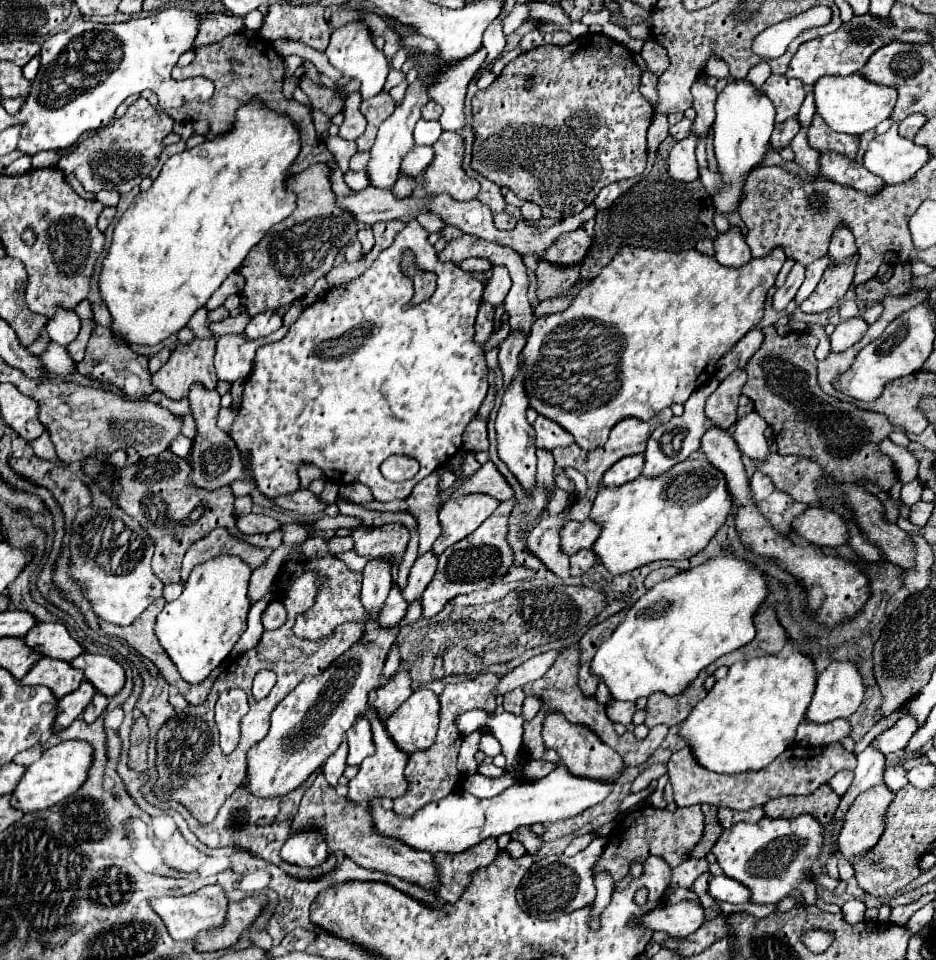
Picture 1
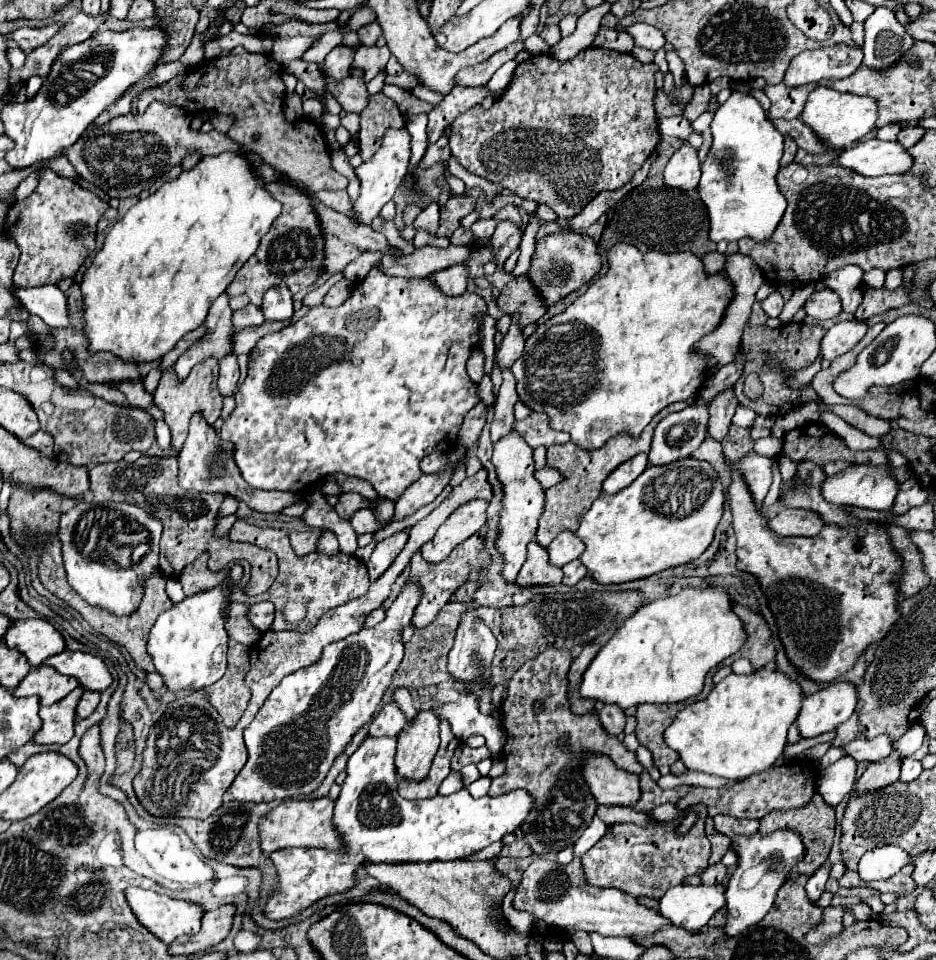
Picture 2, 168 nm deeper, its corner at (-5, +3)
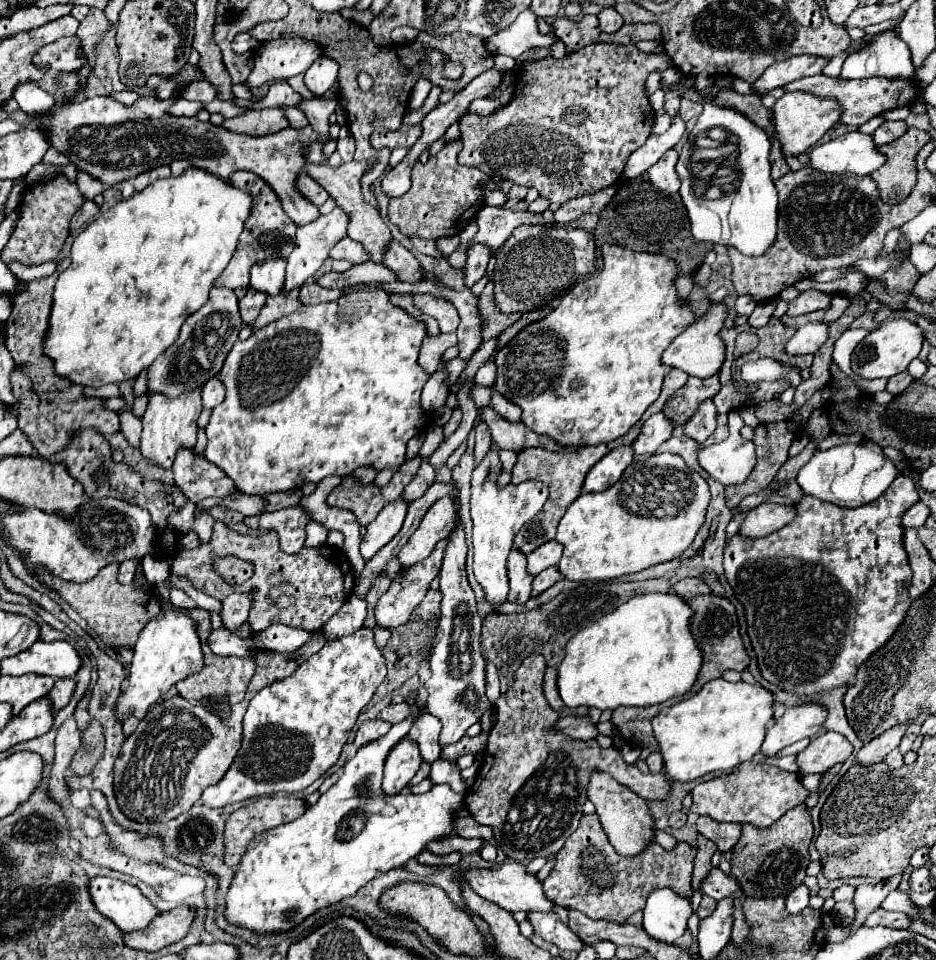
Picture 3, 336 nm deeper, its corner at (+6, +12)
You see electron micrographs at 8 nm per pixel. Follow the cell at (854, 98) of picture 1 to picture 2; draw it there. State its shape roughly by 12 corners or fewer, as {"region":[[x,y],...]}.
{"region":[[818,86],[800,118],[828,146],[874,130],[878,102]]}

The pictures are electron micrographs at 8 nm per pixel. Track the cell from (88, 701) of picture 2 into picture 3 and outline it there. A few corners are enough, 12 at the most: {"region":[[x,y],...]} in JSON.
{"region":[[55,679],[51,693],[53,711],[69,703],[75,679]]}

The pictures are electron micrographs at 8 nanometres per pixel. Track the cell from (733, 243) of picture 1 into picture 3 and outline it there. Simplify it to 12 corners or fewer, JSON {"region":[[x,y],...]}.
{"region":[[711,303],[661,363],[707,379],[719,373],[725,305]]}

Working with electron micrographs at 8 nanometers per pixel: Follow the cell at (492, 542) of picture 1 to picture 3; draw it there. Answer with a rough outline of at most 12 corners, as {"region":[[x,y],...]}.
{"region":[[445,539],[427,561],[405,569],[375,605],[375,625],[409,619],[439,573]]}

